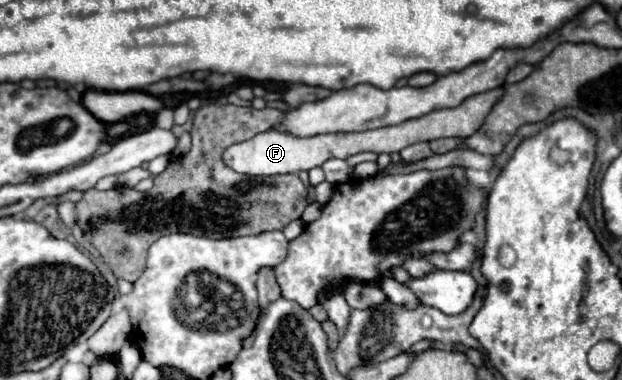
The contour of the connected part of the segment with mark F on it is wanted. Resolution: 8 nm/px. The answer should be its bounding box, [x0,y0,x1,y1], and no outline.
[224,88,504,176]

